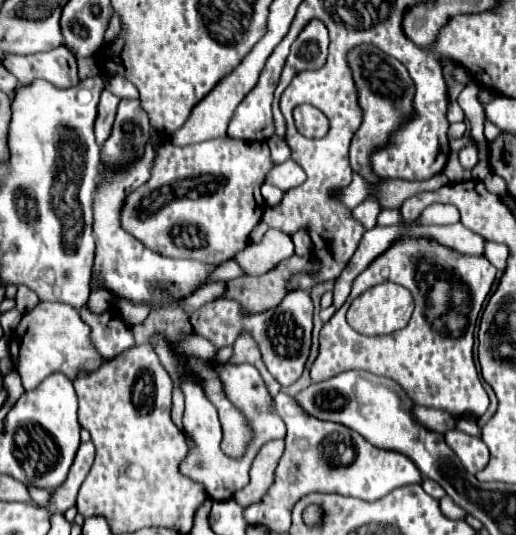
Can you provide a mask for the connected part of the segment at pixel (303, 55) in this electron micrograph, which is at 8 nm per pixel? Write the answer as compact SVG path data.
M314 18L314 20L310 20L302 28L302 32L298 34L296 42L292 44L290 56L286 60L286 66L282 70L278 88L274 92L274 102L272 102L272 110L274 110L274 134L278 138L282 138L284 132L286 132L284 118L282 118L280 110L278 110L280 94L286 90L286 86L290 84L290 80L298 72L322 68L324 62L326 62L326 56L328 56L328 30L326 30L326 26L324 26L322 20L316 20Z

